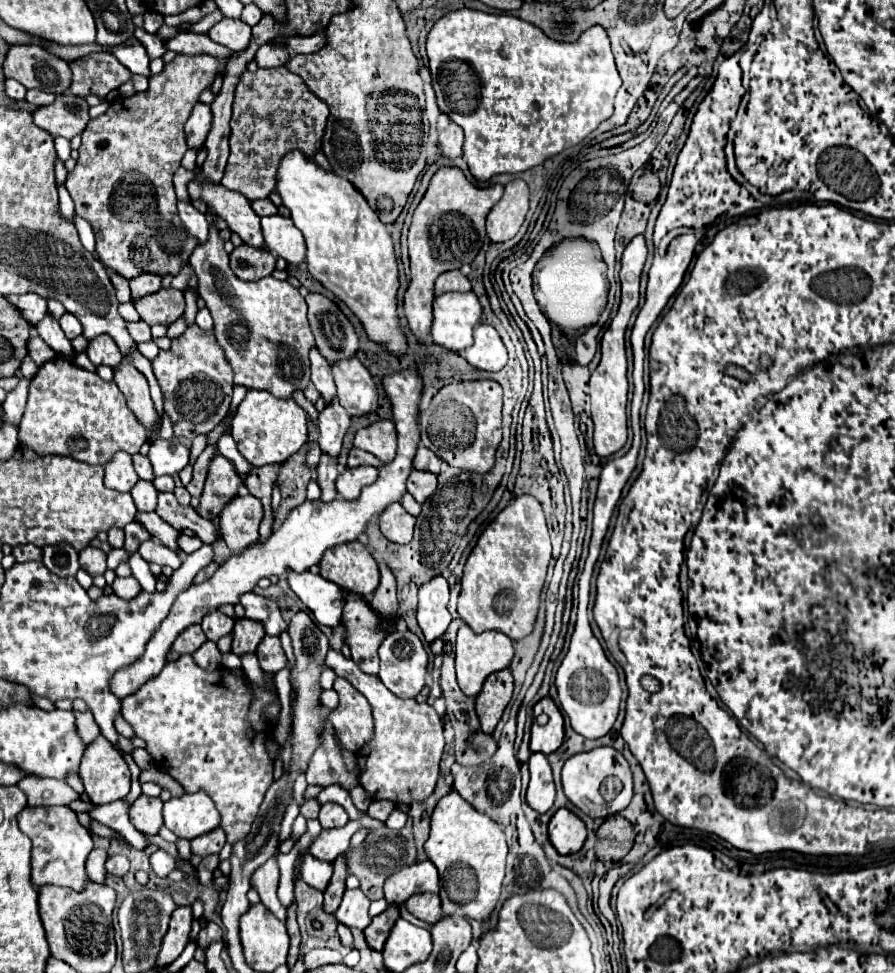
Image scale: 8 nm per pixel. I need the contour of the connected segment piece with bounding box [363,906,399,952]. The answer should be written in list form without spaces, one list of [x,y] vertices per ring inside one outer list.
[[[389,906],[387,912],[375,916],[375,918],[371,920],[371,924],[363,930],[365,940],[367,940],[367,944],[369,944],[373,950],[377,950],[377,952],[383,950],[385,940],[387,940],[387,936],[389,936],[389,932],[391,932],[391,928],[393,928],[393,924],[395,924],[397,918],[399,918],[399,906],[397,906],[397,908]]]

